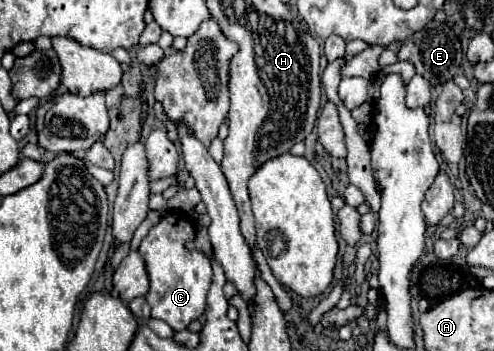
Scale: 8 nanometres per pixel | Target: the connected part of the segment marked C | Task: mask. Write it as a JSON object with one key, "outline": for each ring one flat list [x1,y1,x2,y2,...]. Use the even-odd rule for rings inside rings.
{"outline":[[169,213,139,245,139,253,147,263,147,273,151,279,151,289,145,295,147,303,151,305,151,317,165,321,173,331,187,329,187,325,205,311,205,297,213,279,211,261,197,251,185,249,185,241,191,241,193,237,193,223,185,215]]}

